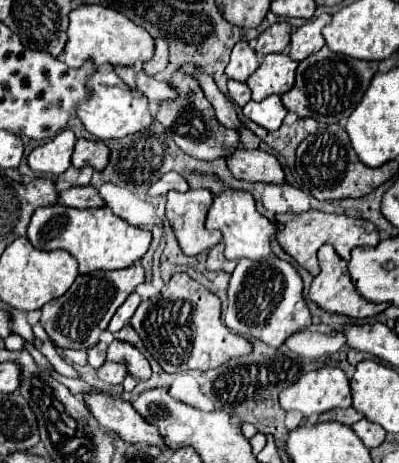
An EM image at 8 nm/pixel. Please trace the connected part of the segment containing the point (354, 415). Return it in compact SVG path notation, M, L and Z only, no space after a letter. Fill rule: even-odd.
M350 406L350 408L334 408L334 410L330 410L330 412L320 414L320 420L322 420L322 422L336 420L336 422L346 424L346 426L352 426L354 422L358 422L358 420L362 420L362 418L364 418L364 414L358 412L358 410L354 410L352 406Z

